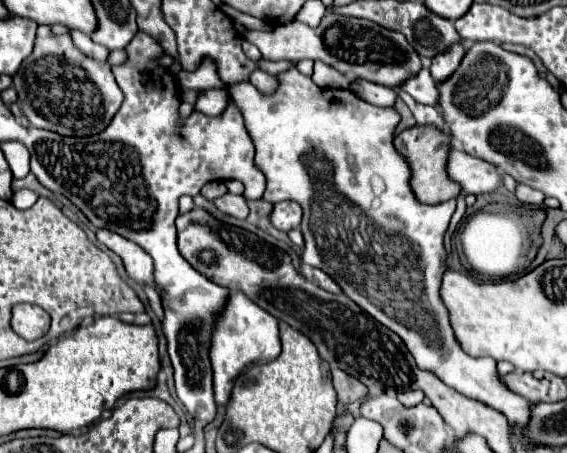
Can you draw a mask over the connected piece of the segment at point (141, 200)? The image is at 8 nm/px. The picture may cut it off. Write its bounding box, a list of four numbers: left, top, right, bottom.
[22,32,266,428]

